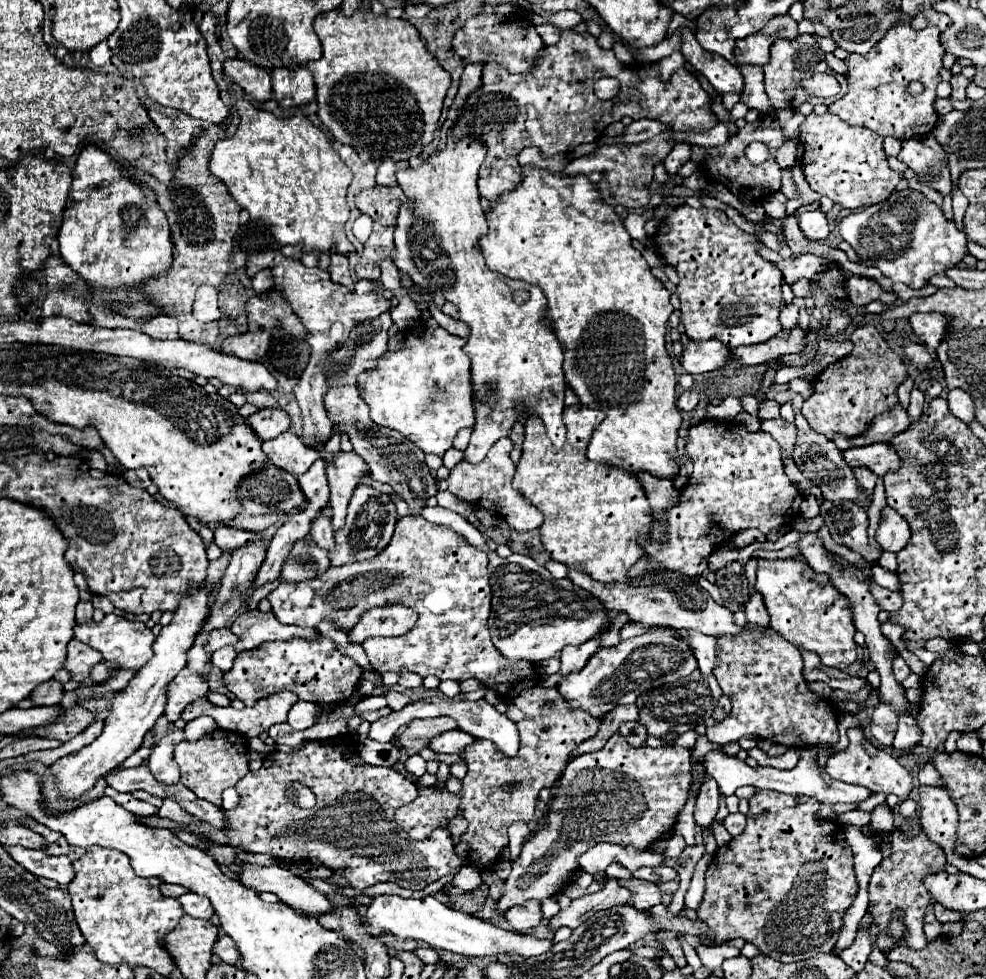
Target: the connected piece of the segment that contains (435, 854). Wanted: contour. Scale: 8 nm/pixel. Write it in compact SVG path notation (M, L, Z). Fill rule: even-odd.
M341 738L333 740L331 746L321 746L321 742L313 740L295 754L267 754L263 768L239 780L239 804L235 810L223 812L225 824L221 828L199 818L193 818L189 824L179 824L169 818L145 816L137 818L137 822L153 828L187 830L215 844L243 848L251 854L271 854L285 862L315 858L359 890L377 882L395 882L401 888L423 890L441 876L461 868L463 858L455 854L447 828L433 830L427 840L411 842L403 838L405 832L395 824L393 812L417 798L417 786L393 768L351 764L343 756L345 746ZM293 782L301 782L315 792L317 804L311 810L299 808L289 796ZM401 842L411 846L403 846Z

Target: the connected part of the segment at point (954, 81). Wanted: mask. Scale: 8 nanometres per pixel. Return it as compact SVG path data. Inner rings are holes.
M957 74L957 76L951 76L951 86L953 86L953 98L957 100L965 100L965 88L967 88L969 80L963 76L963 74Z

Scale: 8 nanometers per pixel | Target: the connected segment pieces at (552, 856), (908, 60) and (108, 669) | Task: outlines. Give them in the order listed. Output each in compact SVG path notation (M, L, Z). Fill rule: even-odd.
M615 732L605 748L599 752L583 754L569 762L565 768L561 780L559 780L559 798L555 798L555 810L551 810L551 818L531 842L527 842L521 850L521 856L513 862L513 870L509 874L509 880L505 880L505 890L495 902L495 910L503 916L509 908L515 904L523 904L533 898L551 898L559 890L569 884L571 874L575 874L575 866L579 854L595 846L597 842L615 842L619 846L633 846L637 850L649 850L653 842L667 836L675 822L679 812L683 810L691 786L691 752L681 746L673 746L669 750L663 748L649 748L639 746L633 748L625 742L625 738Z
M901 12L901 22L887 30L885 38L881 42L875 44L875 48L865 54L865 56L859 56L859 54L851 54L845 64L849 68L849 76L847 76L847 82L849 82L849 92L845 96L841 96L837 102L833 102L829 106L829 112L831 114L837 114L839 118L843 118L845 122L851 122L851 124L863 124L867 128L871 128L873 132L877 132L879 136L893 136L893 138L899 138L899 140L907 140L907 138L913 138L913 136L923 136L923 134L929 134L933 132L935 124L937 124L937 112L933 110L933 102L937 98L937 84L941 82L941 76L939 76L939 70L941 70L941 58L945 54L945 50L941 48L941 42L939 42L939 28L937 26L929 26L927 30L911 30L911 16L903 14ZM911 82L921 82L923 84L923 92L913 96L907 92L907 86Z
M107 614L101 622L83 622L75 626L75 638L93 650L101 652L101 662L93 666L91 680L95 684L103 684L117 670L141 670L151 660L151 644L155 642L155 634L143 622L131 622L117 614Z

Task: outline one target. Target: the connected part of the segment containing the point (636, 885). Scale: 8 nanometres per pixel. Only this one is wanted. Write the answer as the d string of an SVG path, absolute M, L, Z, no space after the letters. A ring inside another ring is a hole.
M629 878L629 880L621 880L621 884L633 892L633 906L641 912L649 912L655 904L661 902L661 890L653 882Z

